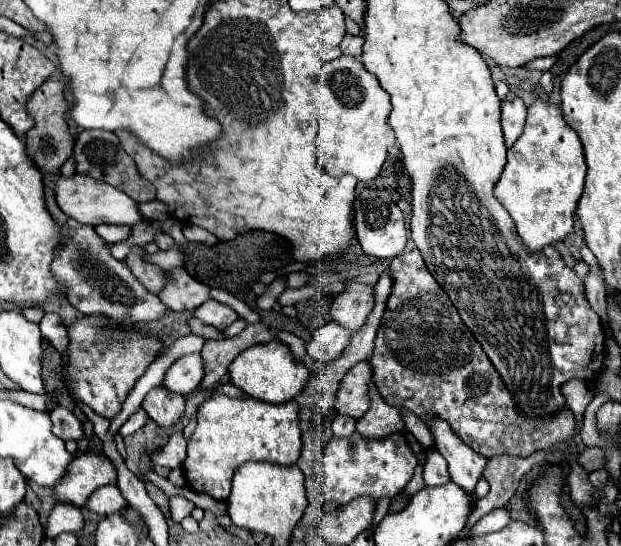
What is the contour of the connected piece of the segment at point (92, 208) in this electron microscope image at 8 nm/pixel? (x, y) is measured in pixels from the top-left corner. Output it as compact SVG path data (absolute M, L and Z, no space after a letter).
M73 174L73 176L59 176L55 182L55 202L57 206L73 220L81 222L81 224L91 224L91 226L99 226L99 224L127 224L133 226L137 224L141 218L139 210L137 210L137 202L129 200L129 196L117 188L113 188L111 184L101 184L99 180L93 180L91 176L85 174Z

